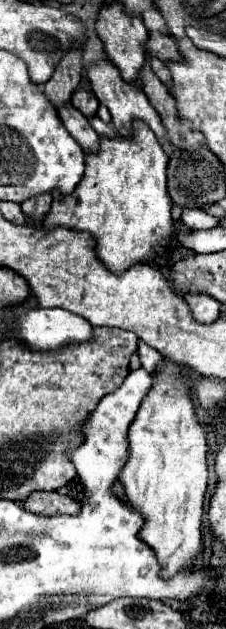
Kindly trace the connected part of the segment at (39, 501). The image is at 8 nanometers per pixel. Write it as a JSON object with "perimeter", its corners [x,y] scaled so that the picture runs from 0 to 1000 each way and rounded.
{"perimeter":[[[159,779],[106,795],[106,808],[150,817],[248,820],[248,817],[336,817],[354,814],[354,801],[327,798],[310,789],[257,782],[195,782]]]}

